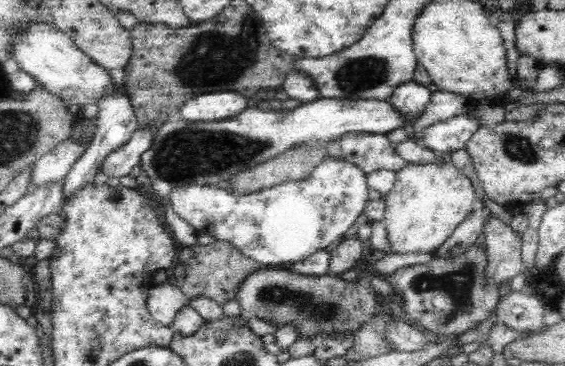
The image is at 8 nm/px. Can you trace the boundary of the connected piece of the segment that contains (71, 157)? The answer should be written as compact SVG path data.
M83 135L77 141L71 137L69 141L63 141L59 147L55 147L51 153L43 155L35 167L33 167L33 177L31 177L31 187L33 185L49 185L59 179L65 179L75 165L75 161L85 153L83 145Z

